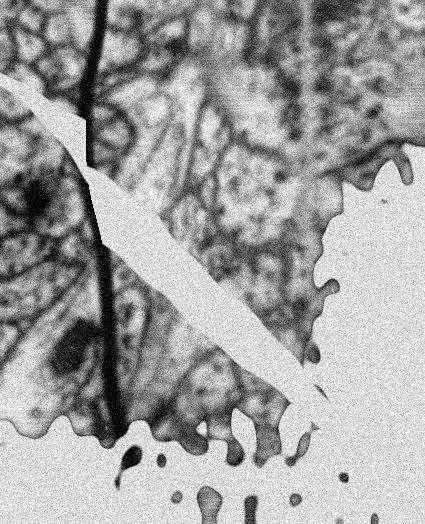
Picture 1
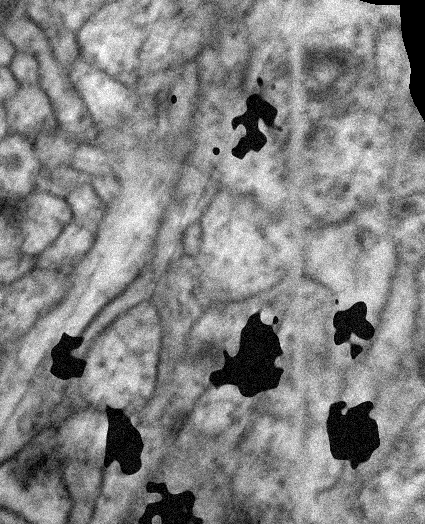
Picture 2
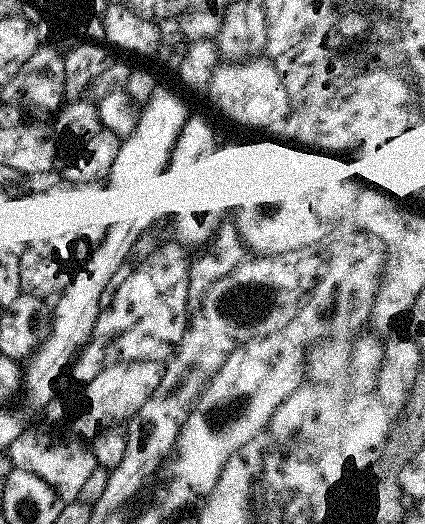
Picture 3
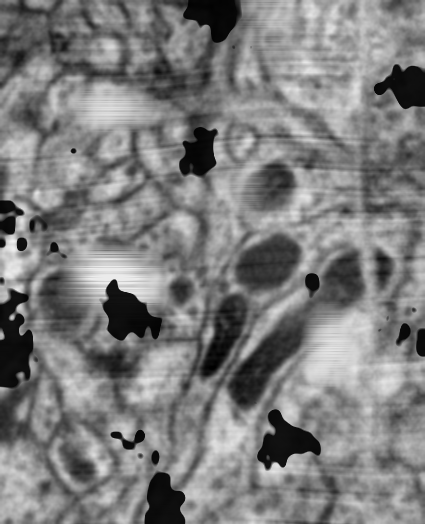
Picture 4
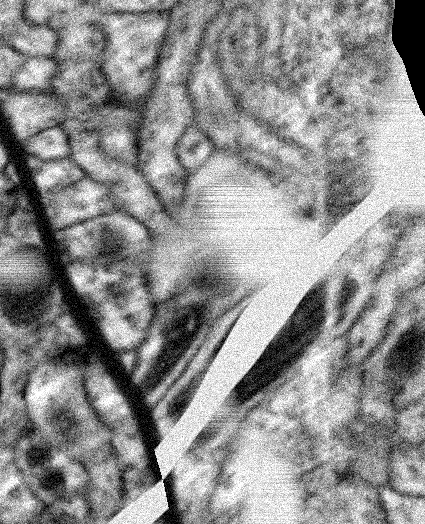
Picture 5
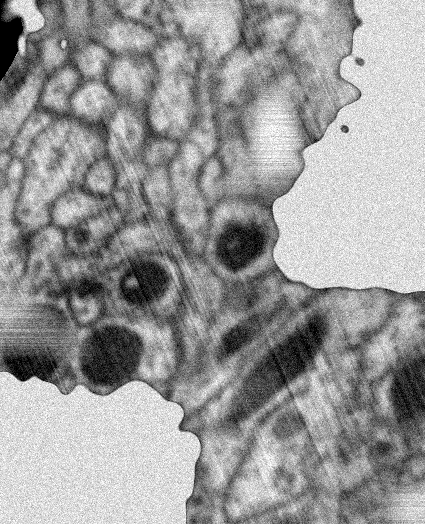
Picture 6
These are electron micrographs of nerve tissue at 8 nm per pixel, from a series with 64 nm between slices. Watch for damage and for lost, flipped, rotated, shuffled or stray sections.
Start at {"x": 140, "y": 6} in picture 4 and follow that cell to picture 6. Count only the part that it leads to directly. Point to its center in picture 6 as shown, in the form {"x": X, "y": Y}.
{"x": 132, "y": 78}

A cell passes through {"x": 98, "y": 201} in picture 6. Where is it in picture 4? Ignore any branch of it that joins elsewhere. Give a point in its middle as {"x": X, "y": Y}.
{"x": 76, "y": 171}

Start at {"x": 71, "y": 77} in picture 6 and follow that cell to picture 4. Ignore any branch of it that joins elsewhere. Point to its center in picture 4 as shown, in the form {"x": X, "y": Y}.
{"x": 70, "y": 36}

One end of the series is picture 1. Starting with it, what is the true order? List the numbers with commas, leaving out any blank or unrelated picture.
1, 2, 3, 4, 5, 6

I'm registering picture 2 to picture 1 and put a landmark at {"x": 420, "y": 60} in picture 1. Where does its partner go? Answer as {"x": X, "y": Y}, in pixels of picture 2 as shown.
{"x": 404, "y": 113}

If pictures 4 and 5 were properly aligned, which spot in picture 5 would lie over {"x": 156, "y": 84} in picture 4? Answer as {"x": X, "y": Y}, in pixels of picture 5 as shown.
{"x": 91, "y": 93}

